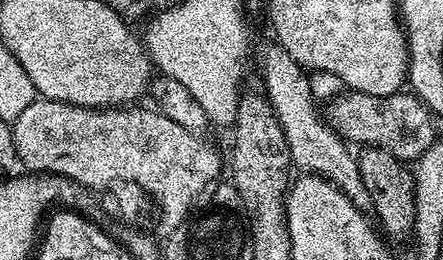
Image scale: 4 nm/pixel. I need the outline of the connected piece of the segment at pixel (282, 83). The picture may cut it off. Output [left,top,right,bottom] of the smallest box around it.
[262,44,372,212]

